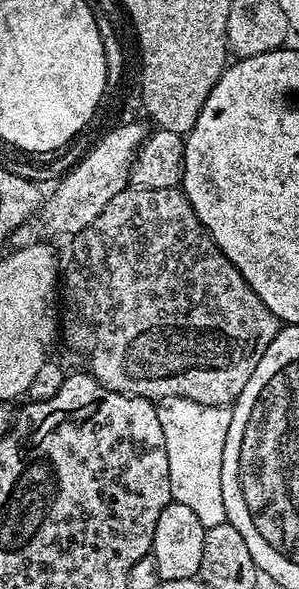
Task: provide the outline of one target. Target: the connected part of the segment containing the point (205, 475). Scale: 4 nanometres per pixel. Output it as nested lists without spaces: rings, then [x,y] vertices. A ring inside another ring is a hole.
[[[165,398],[156,411],[162,436],[166,436],[173,502],[186,504],[205,528],[227,522],[226,504],[222,504],[222,452],[226,448],[226,432],[230,432],[231,409],[198,404],[189,398]]]

